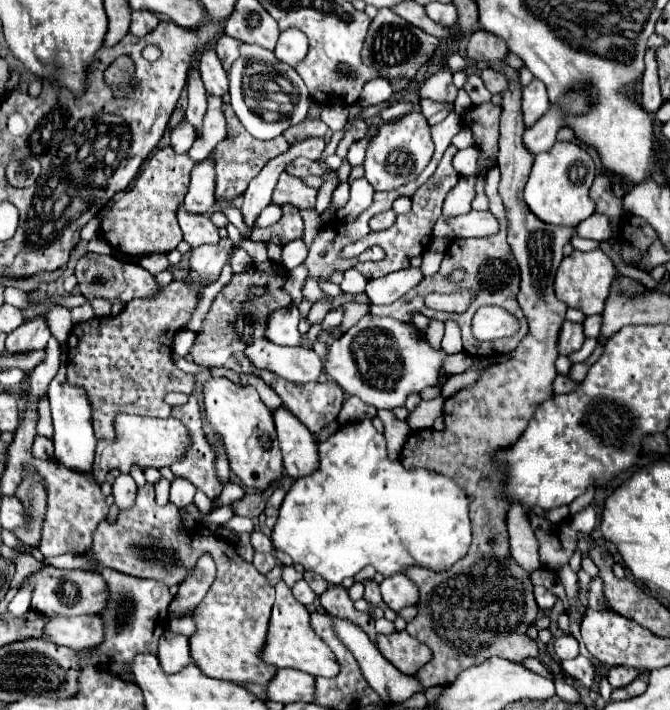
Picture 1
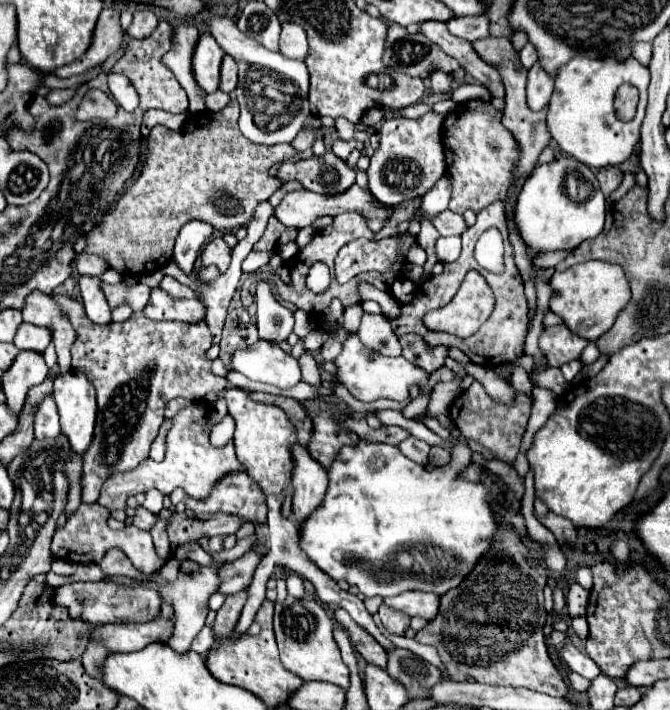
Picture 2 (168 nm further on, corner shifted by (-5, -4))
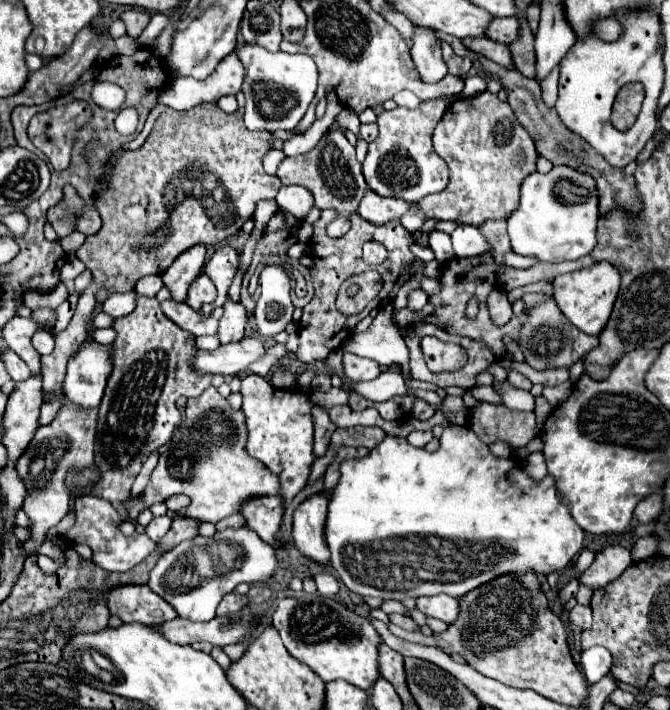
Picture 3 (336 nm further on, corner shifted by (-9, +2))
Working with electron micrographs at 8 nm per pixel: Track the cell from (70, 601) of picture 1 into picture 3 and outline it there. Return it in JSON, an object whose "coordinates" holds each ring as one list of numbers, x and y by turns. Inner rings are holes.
{"coordinates":[[148,586,114,588,114,592,108,592,108,608,122,622,142,622,148,626,160,626,178,618,178,612,158,594,150,592]]}

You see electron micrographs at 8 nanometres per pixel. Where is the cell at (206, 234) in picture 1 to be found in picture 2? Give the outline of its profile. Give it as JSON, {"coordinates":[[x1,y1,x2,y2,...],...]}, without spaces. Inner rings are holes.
{"coordinates":[[218,236,218,238,212,238,210,242,204,244,202,248,202,264,214,264,220,268,220,272,224,272,230,264,230,246]]}

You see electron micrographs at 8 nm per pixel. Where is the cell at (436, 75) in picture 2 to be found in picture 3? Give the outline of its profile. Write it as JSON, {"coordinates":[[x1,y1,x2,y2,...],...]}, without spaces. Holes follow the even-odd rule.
{"coordinates":[[416,28,412,34,412,48,410,56,422,80,438,82,448,74,448,68,442,60,440,40,434,36,430,28]]}

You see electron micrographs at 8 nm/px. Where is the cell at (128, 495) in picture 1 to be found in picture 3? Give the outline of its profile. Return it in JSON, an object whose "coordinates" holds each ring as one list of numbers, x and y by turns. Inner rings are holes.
{"coordinates":[[160,516,160,518,154,518,148,526,146,526,146,534,154,540,154,542,158,542,166,532,168,532,168,528,170,528,170,524,172,524,172,518,168,518,168,516]]}

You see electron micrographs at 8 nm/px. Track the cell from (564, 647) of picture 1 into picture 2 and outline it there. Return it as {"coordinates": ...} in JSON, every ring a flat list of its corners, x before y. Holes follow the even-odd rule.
{"coordinates":[[566,644,566,646,560,650,560,656,562,656,562,660,570,666,570,670,578,672,578,674,584,676,584,678,594,678,594,676,598,676,598,672,600,672,600,668,596,666,596,662,594,662,590,656,586,656,584,652,580,652,574,644]]}

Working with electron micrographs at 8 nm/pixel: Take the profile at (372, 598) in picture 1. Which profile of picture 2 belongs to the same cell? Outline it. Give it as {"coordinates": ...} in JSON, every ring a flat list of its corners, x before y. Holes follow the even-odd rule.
{"coordinates":[[384,604,380,606,378,616,380,616,384,628,386,628,388,632,392,632,392,634,402,634,402,632,408,628,408,624,410,624,410,618,406,618,402,612,390,610,390,608,384,606]]}

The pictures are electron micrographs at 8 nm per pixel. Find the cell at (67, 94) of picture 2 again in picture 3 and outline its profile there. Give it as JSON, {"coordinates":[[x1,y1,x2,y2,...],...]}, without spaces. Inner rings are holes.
{"coordinates":[[122,36,116,40,116,48,118,48,118,54,132,56,138,50,138,44,134,40,130,40,130,36]]}

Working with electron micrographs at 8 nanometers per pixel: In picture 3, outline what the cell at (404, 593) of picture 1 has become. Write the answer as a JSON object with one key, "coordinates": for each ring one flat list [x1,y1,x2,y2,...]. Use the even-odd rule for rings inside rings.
{"coordinates":[[438,594,430,598,422,596,416,600,416,608,426,616,434,616,438,620,444,620,446,624,452,624,460,614,460,600,446,594]]}

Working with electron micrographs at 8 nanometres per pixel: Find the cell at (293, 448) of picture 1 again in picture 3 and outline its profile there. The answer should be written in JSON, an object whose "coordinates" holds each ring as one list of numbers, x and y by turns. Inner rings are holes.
{"coordinates":[[318,492,306,498,294,510,294,522,292,522,294,546,302,556,320,566,330,564,330,550,326,548,326,534,324,534,326,512,328,512,328,500,324,498,322,492]]}

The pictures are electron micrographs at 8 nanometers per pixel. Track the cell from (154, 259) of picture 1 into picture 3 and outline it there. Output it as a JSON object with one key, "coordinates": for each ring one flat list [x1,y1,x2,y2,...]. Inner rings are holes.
{"coordinates":[[144,276,142,280,138,280,134,292,140,294,140,296,152,298,152,296,156,296,160,292,160,288,162,288,162,278,160,276]]}

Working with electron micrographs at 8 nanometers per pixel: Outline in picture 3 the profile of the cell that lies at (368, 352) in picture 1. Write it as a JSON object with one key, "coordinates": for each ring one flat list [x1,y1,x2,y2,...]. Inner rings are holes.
{"coordinates":[[344,354,342,358,342,368,344,368,344,374,352,380,352,382,360,382,360,380,374,380,380,370,378,370,378,364,370,358,360,358,360,356,350,356,350,354]]}

